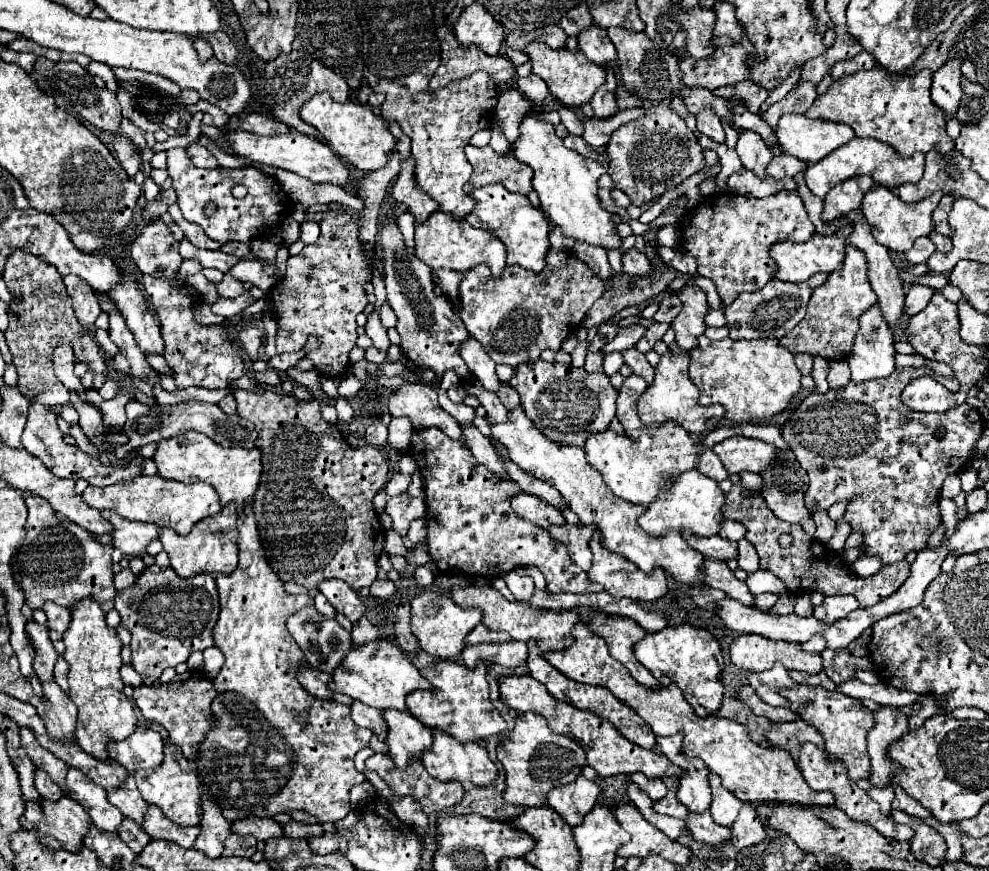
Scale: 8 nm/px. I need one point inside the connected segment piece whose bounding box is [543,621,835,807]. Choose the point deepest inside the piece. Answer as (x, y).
(756, 774)

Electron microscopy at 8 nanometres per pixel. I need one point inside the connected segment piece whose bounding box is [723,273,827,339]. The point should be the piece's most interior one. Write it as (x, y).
(778, 307)

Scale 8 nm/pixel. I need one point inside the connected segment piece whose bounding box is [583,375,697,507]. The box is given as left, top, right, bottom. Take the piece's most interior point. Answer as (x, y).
(664, 449)

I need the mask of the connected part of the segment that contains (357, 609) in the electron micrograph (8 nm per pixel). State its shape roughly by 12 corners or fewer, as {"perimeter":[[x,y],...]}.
{"perimeter":[[341,579],[317,587],[351,623],[363,613],[359,595]]}

